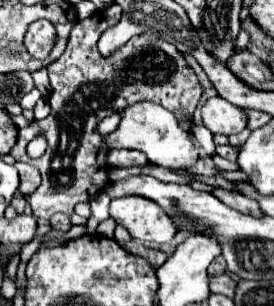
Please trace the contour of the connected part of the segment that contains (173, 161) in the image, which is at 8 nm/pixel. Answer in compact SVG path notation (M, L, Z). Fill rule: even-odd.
M136 102L126 106L126 110L120 112L120 124L114 132L104 136L104 144L112 150L112 148L130 148L130 150L140 150L148 156L150 162L162 166L162 168L170 168L170 170L178 170L178 168L190 168L196 158L198 158L198 150L194 148L194 144L188 138L188 132L184 132L174 114L168 112L166 108L154 104L154 102Z

